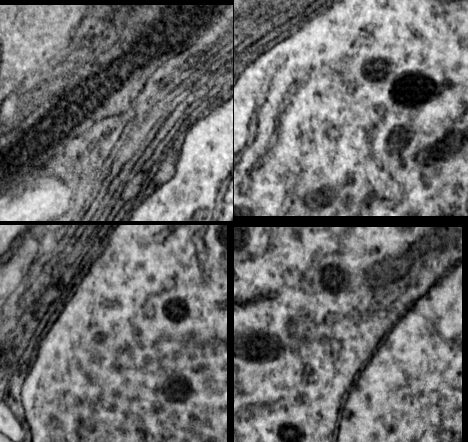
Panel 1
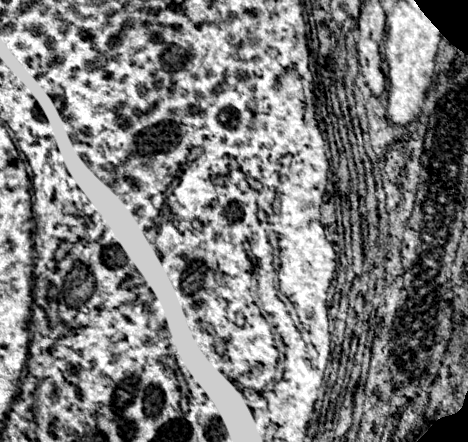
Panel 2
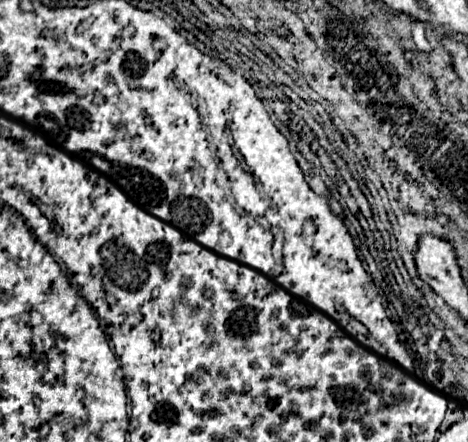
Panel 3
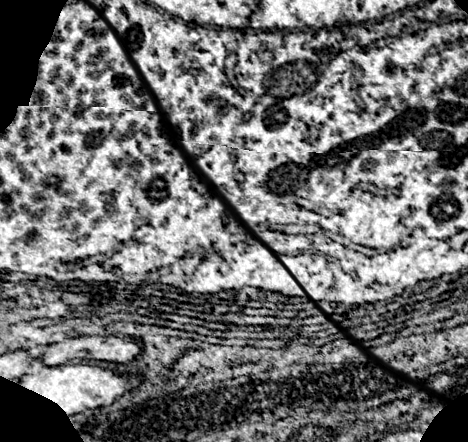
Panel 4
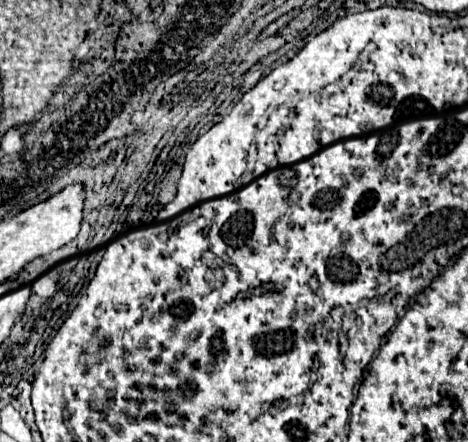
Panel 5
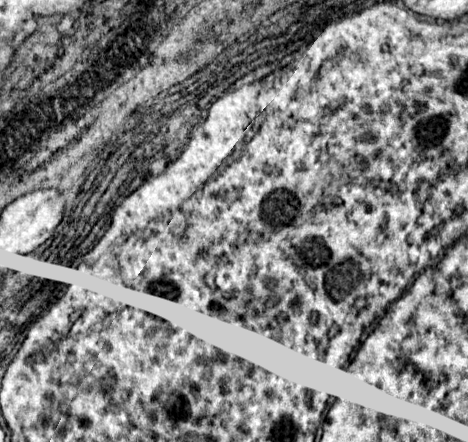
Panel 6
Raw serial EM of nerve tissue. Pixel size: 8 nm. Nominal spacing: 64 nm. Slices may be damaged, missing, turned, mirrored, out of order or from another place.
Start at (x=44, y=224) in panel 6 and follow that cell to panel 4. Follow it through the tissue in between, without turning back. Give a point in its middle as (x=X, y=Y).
(x=111, y=347)

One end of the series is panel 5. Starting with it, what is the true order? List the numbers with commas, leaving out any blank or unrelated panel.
5, 1, 2, 4, 3, 6

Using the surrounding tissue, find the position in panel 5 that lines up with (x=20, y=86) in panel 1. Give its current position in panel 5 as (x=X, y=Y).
(x=21, y=114)

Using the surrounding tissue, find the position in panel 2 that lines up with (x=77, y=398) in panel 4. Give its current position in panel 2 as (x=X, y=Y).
(x=419, y=43)

